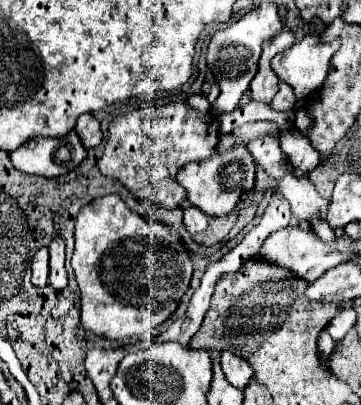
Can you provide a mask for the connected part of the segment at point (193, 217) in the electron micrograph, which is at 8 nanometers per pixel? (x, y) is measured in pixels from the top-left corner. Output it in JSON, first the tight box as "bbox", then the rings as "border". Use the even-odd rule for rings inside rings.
{"bbox":[184,207,208,235],"border":[[[186,207],[184,209],[184,227],[190,235],[196,235],[196,233],[204,231],[206,225],[208,225],[208,219],[200,209],[196,209],[196,207]]]}

